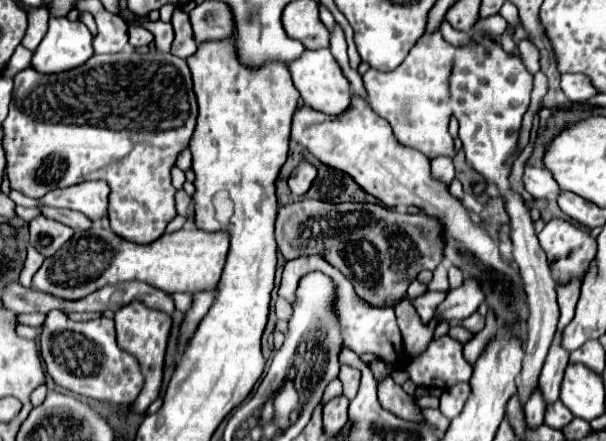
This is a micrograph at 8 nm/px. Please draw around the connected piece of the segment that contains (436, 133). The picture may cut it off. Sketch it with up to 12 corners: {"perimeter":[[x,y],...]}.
{"perimeter":[[487,34],[451,46],[421,36],[363,88],[401,146],[457,154],[449,78]]}

